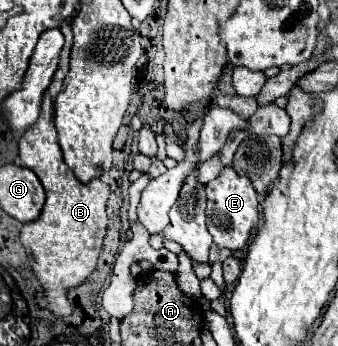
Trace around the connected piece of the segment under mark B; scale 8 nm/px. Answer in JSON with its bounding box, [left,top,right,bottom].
[19,22,109,318]

